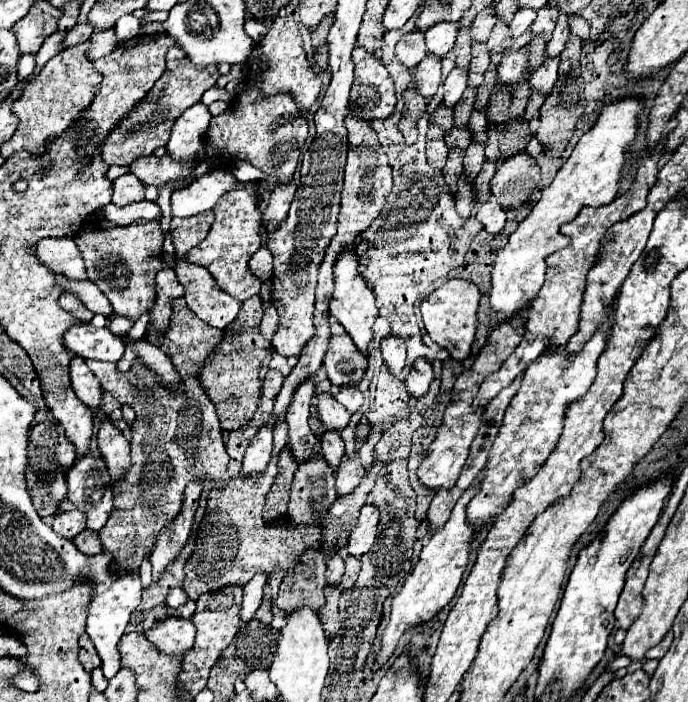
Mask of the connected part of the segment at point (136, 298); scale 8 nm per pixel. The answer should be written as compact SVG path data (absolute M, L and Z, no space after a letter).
M91 219L91 221L87 221L83 227L81 227L81 231L75 235L75 243L77 243L77 247L79 247L79 251L81 251L81 255L83 255L83 259L85 259L85 269L87 269L87 279L89 281L93 281L93 283L97 283L97 287L101 287L101 291L103 291L103 295L111 301L111 307L113 307L113 311L115 311L115 315L121 315L121 317L127 317L127 319L131 319L131 321L137 321L143 313L147 313L151 307L153 307L153 303L155 303L155 297L157 297L157 285L155 285L155 275L157 275L157 269L163 269L163 261L161 261L161 247L163 247L163 231L161 231L161 225L157 223L157 221L145 221L145 219L139 219L139 221L143 221L143 223L131 223L129 227L117 227L117 225L111 225L111 223L105 223L105 219Z

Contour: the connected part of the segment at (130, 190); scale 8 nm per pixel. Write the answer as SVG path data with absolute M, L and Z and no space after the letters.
M125 173L113 181L113 203L115 205L127 205L133 201L143 201L143 199L145 199L143 183L135 175Z

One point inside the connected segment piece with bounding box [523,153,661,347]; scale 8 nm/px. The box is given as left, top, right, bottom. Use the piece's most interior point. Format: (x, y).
(554, 314)

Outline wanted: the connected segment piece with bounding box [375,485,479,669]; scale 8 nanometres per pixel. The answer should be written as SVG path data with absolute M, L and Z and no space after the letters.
M471 485L467 491L463 491L463 495L455 503L447 523L443 527L439 527L437 531L433 531L431 537L425 541L425 545L421 549L419 563L415 565L413 573L409 575L409 579L401 587L399 595L395 595L395 599L393 599L391 619L389 619L389 625L383 633L381 653L375 659L375 669L379 669L393 655L399 637L407 629L433 619L453 599L453 595L461 583L461 577L467 569L467 561L469 561L469 553L471 553L471 541L475 537L475 525L467 519L465 507L477 495L477 489L479 489L479 485Z

